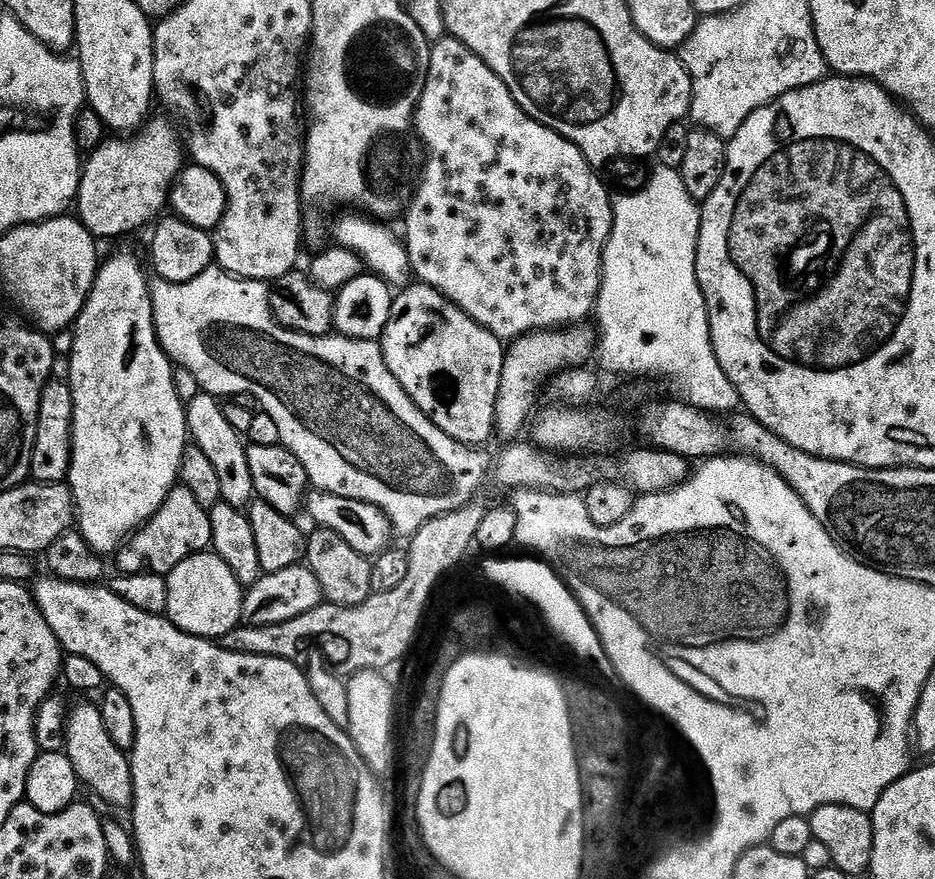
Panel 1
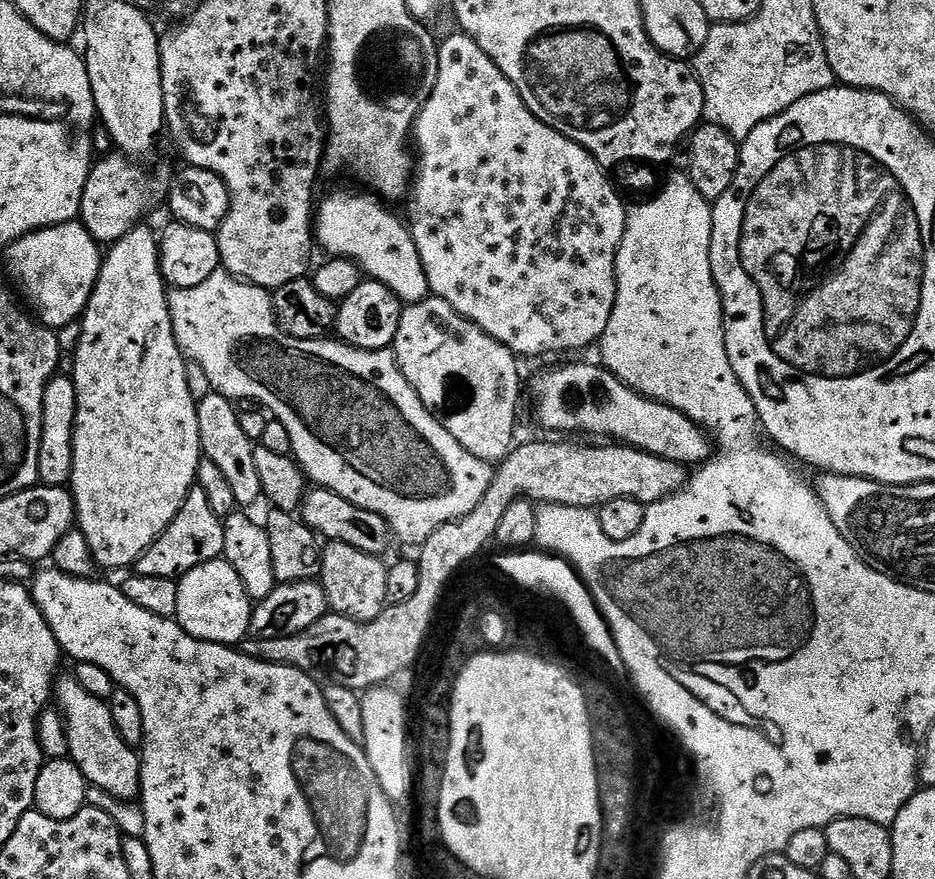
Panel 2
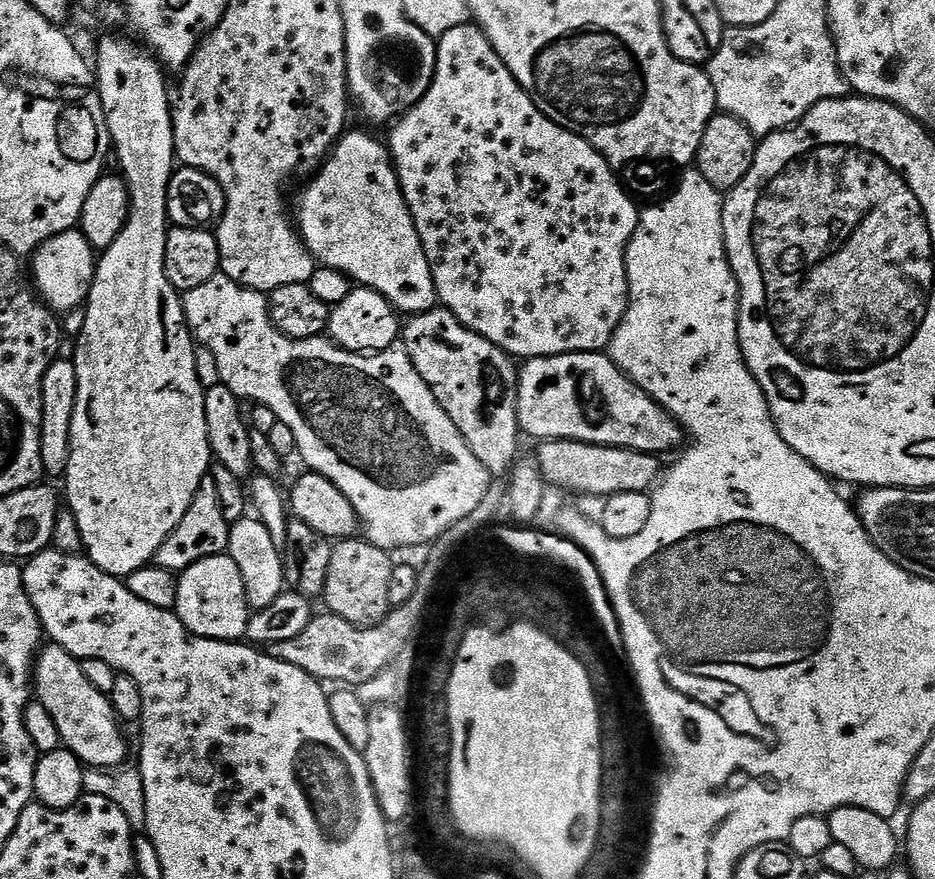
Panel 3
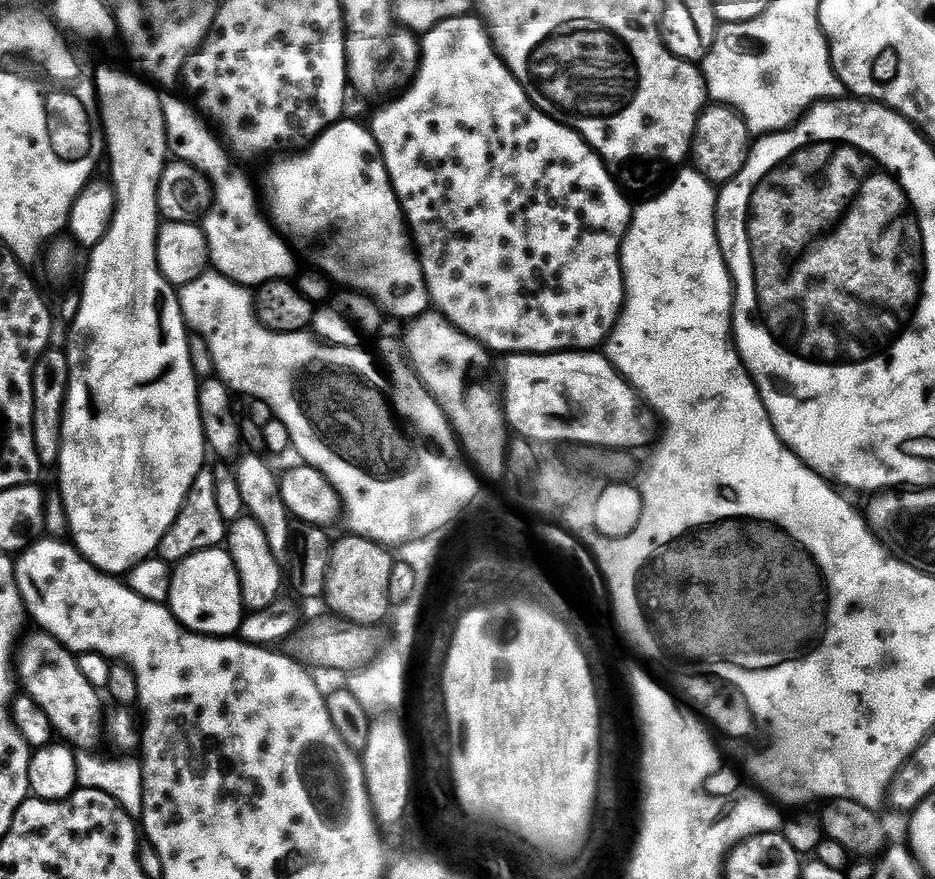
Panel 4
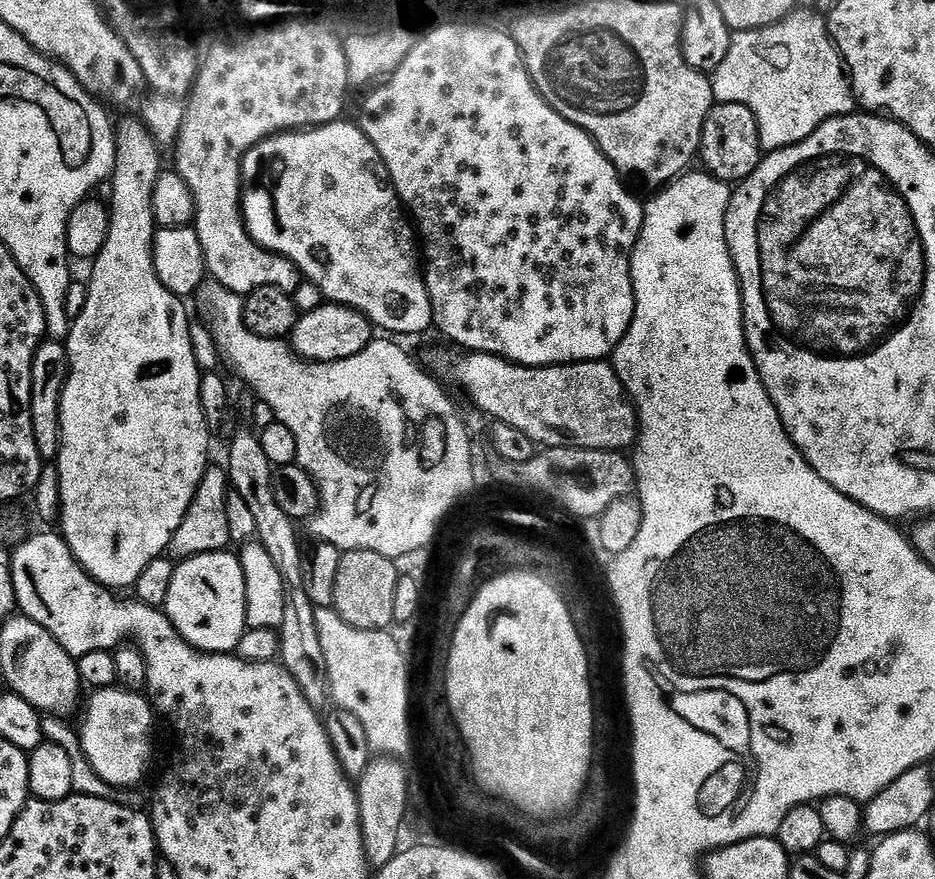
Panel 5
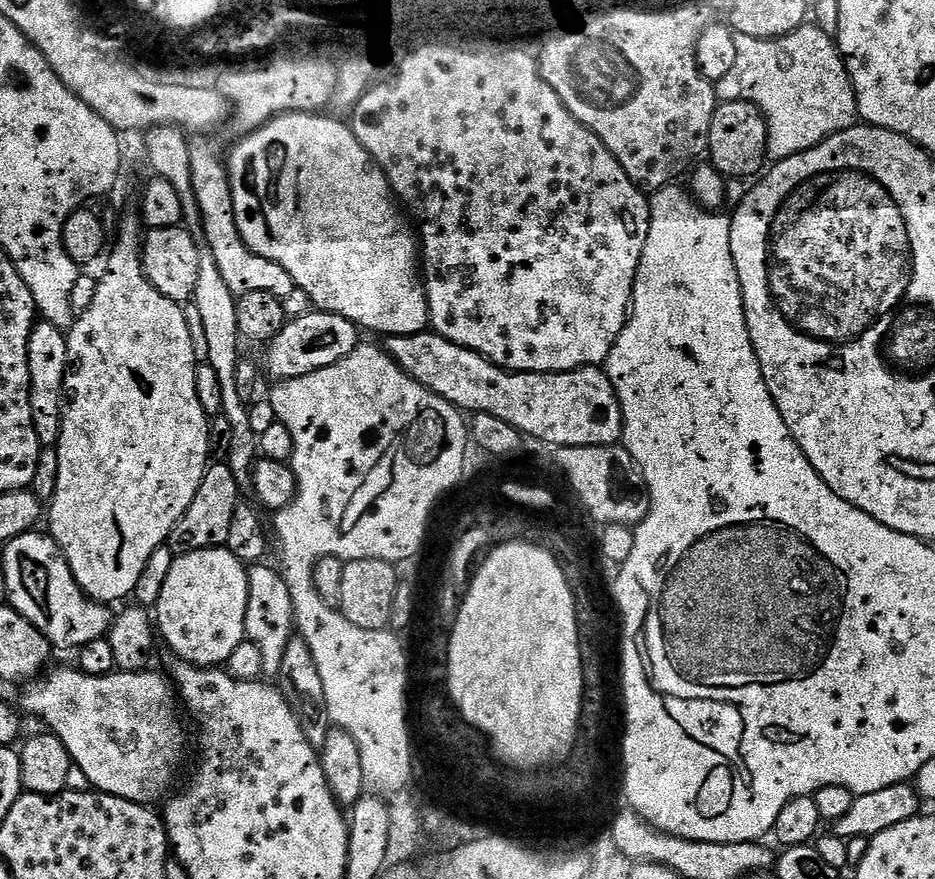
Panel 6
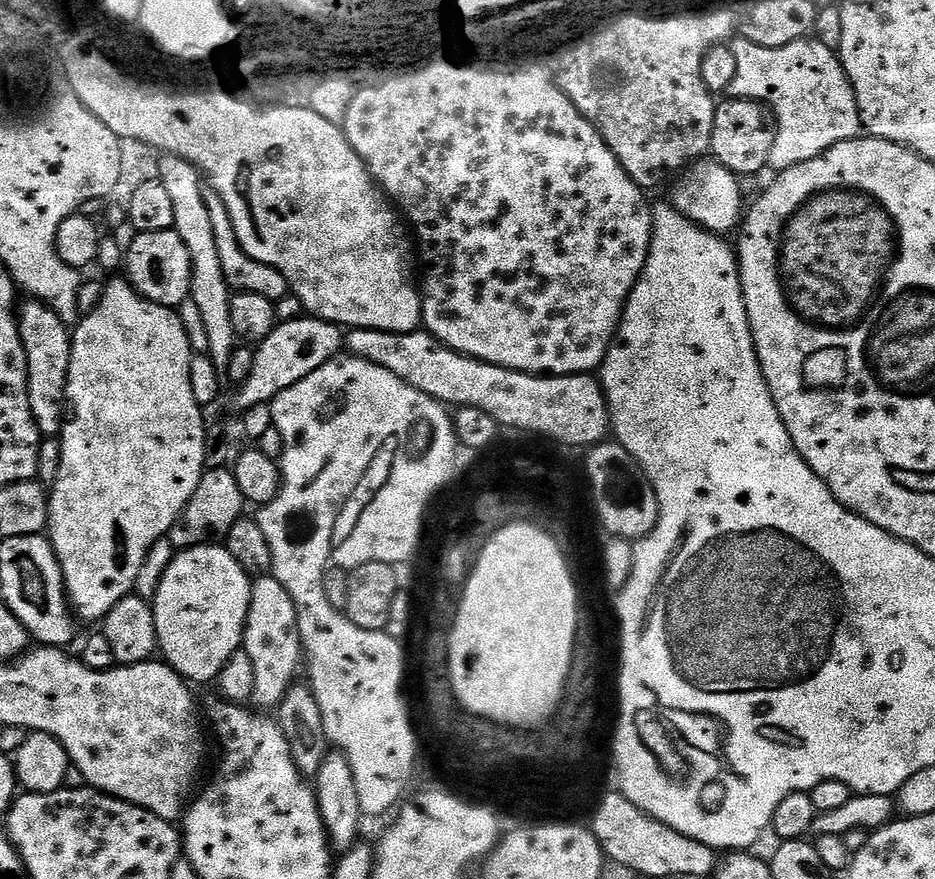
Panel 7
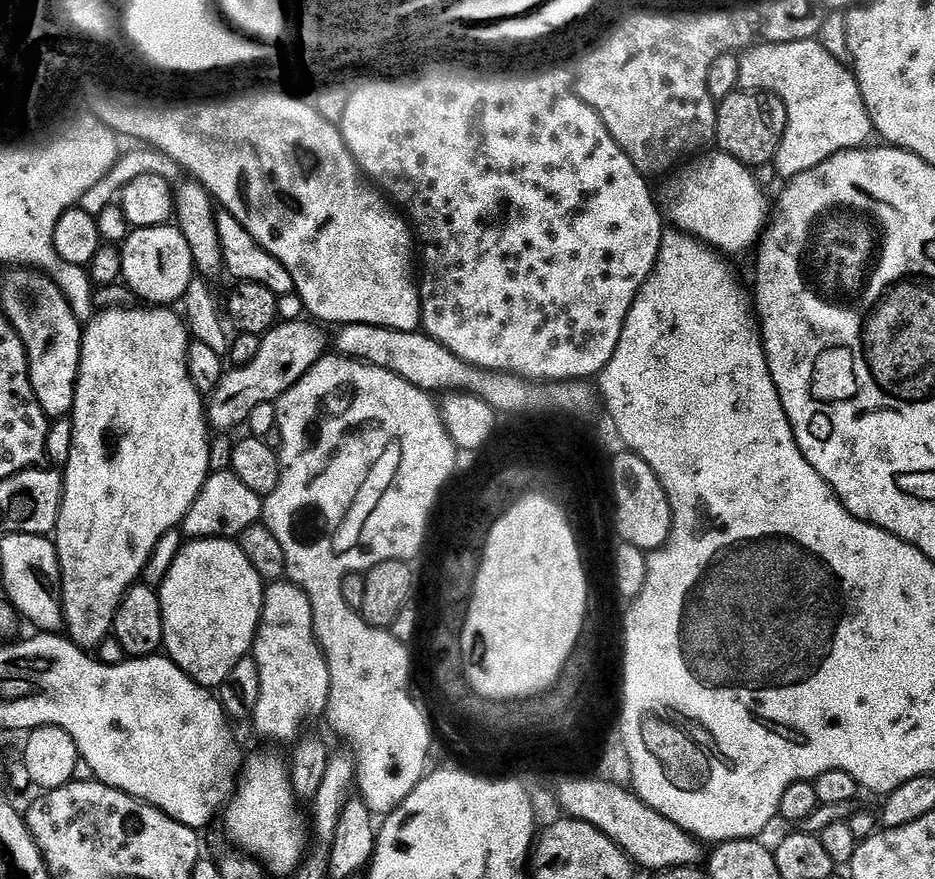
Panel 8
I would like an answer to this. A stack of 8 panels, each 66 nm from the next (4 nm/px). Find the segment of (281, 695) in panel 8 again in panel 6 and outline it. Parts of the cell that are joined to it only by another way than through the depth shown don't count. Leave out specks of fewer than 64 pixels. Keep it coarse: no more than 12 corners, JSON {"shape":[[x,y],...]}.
{"shape":[[248,568],[244,635],[280,672],[296,611],[283,575]]}

